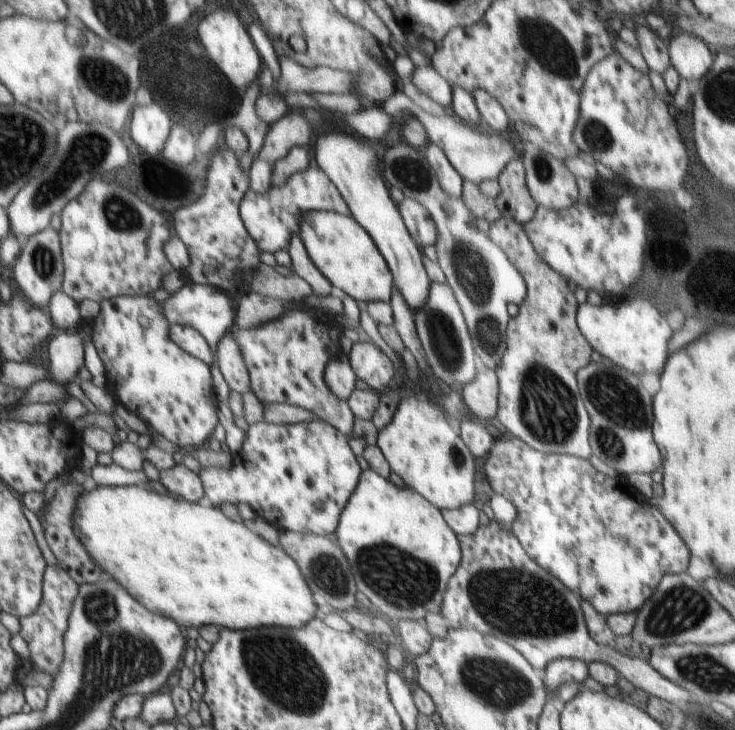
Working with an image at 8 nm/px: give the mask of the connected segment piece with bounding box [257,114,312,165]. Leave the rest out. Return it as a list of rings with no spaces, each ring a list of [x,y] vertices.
[[[284,116],[270,126],[268,136],[257,156],[273,165],[284,159],[293,148],[308,146],[310,136],[312,128],[302,116]]]

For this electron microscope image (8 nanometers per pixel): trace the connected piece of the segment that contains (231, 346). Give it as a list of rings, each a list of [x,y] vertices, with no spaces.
[[[230,330],[226,331],[216,345],[216,363],[232,391],[244,394],[250,390],[249,372],[242,351]]]

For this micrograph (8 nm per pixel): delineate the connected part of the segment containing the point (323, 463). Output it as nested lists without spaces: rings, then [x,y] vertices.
[[[316,417],[291,425],[259,422],[245,427],[245,439],[241,451],[234,456],[240,459],[248,478],[238,478],[238,488],[224,488],[228,478],[222,470],[202,467],[199,476],[204,482],[205,494],[220,507],[220,500],[246,498],[256,516],[267,520],[281,531],[291,530],[322,537],[333,536],[340,516],[350,495],[354,492],[362,470],[356,461],[356,453],[349,437],[334,425]]]

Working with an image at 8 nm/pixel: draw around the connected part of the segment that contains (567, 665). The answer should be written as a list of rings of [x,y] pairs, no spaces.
[[[558,659],[550,663],[546,670],[545,688],[550,698],[556,698],[557,690],[564,682],[582,682],[589,676],[589,664],[580,659]]]

